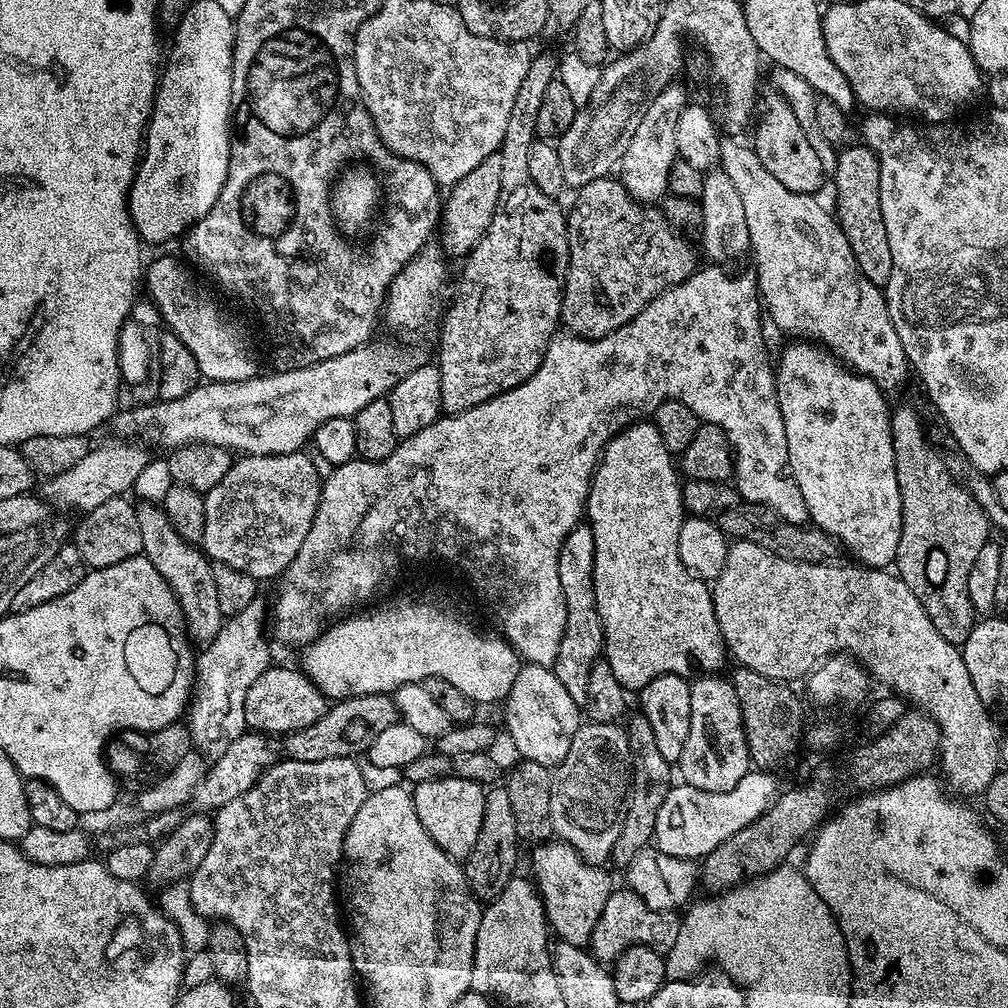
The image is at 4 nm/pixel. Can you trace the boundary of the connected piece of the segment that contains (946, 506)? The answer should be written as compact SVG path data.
M912 408L895 409L891 418L894 466L902 498L902 538L898 538L894 568L900 580L914 590L914 598L922 602L934 630L946 642L962 646L978 619L970 602L968 579L978 550L990 540L988 518L968 488L948 473L947 462L928 441L923 418Z

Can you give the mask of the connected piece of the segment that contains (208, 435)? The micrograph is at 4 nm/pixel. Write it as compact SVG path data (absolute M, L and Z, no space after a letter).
M369 342L346 354L326 358L317 364L307 364L305 368L288 368L276 372L273 376L257 374L251 380L242 382L201 382L190 394L173 400L160 400L156 404L144 404L141 408L132 408L129 412L117 411L114 425L121 437L132 438L135 432L144 432L152 428L152 436L164 447L164 450L183 448L186 444L212 444L215 448L231 450L236 454L250 456L269 456L270 454L290 454L301 451L304 443L311 441L318 426L330 418L354 417L366 402L387 397L392 387L406 374L419 368L422 360L410 349L400 349L396 344L376 344Z

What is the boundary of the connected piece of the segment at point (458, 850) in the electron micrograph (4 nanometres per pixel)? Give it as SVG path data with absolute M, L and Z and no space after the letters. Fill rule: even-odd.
M442 778L415 785L411 789L414 810L418 810L418 819L426 826L426 834L434 838L434 842L451 860L463 862L468 859L470 850L474 850L474 842L478 842L478 830L482 830L482 810L484 809L485 789L481 785L470 782L466 778Z

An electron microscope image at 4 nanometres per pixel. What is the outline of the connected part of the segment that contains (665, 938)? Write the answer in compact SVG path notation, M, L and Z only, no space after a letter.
M613 890L610 898L606 898L606 910L602 910L602 918L598 918L598 926L594 926L590 945L592 955L601 962L612 962L635 944L648 946L661 954L668 953L670 946L678 942L681 917L676 912L650 910L635 892L623 891Z

